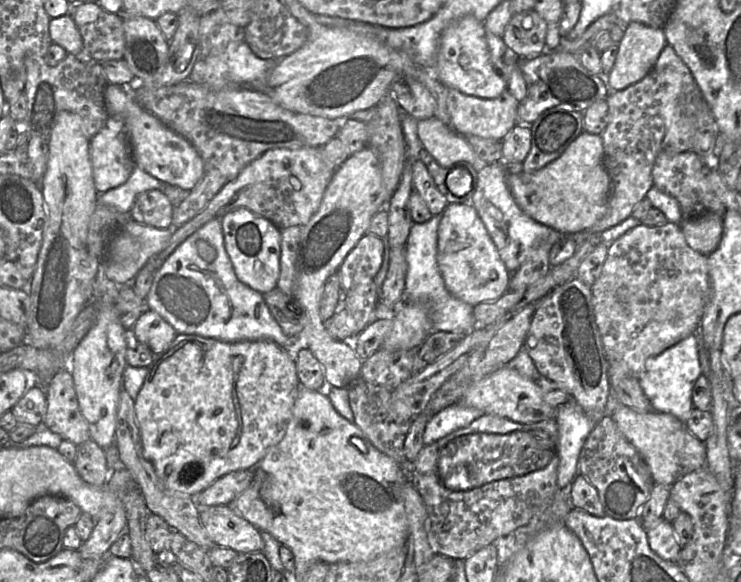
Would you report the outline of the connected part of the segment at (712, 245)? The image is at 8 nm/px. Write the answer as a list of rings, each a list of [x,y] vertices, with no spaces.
[[[706,212],[685,218],[681,227],[687,244],[702,255],[711,255],[719,246],[723,236],[723,217]]]

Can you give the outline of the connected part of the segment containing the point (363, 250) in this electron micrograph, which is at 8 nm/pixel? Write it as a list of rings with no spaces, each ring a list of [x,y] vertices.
[[[369,232],[360,238],[337,270],[343,293],[374,279],[382,264],[385,244],[385,238]]]

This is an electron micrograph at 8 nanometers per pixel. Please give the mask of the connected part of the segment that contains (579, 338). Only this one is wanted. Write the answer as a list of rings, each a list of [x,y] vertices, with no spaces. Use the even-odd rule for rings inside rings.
[[[575,276],[535,304],[535,312],[531,318],[523,348],[541,376],[558,383],[589,417],[599,422],[605,417],[604,410],[609,397],[609,363],[595,321],[592,288]]]

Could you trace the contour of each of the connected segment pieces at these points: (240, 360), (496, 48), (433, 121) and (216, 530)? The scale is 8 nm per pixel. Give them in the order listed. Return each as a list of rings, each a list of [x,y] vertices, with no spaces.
[[[177,334],[171,345],[161,354],[154,356],[153,363],[134,403],[136,421],[140,430],[143,455],[154,467],[157,477],[172,493],[196,497],[214,481],[237,470],[253,469],[269,448],[284,436],[292,416],[292,409],[299,390],[299,380],[294,360],[294,351],[281,348],[269,340],[223,342],[197,335]]]
[[[468,15],[452,22],[442,32],[432,71],[447,88],[493,99],[507,90],[512,64],[516,60],[502,37],[492,34],[485,28],[484,22]]]
[[[436,117],[417,120],[418,137],[426,149],[442,167],[461,162],[481,164],[466,137],[455,132]]]
[[[230,505],[201,508],[200,520],[214,545],[231,548],[238,554],[263,552],[260,530]]]

